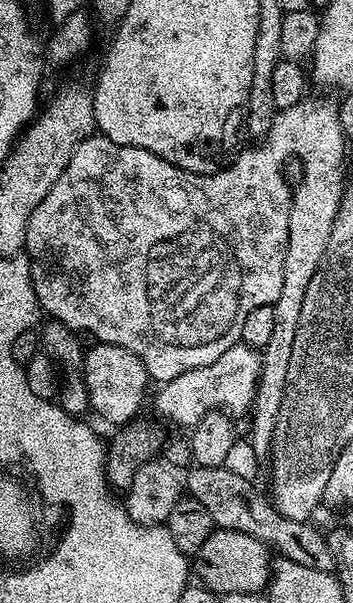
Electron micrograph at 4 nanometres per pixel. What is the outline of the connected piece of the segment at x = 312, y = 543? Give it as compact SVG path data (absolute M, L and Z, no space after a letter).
M194 465L188 469L184 477L186 493L202 503L211 513L217 528L235 530L237 533L249 534L259 538L286 560L298 562L301 566L330 572L335 568L334 556L326 544L325 535L321 530L311 526L308 521L289 519L283 515L268 497L262 496L252 481L237 477L232 468L199 467Z

